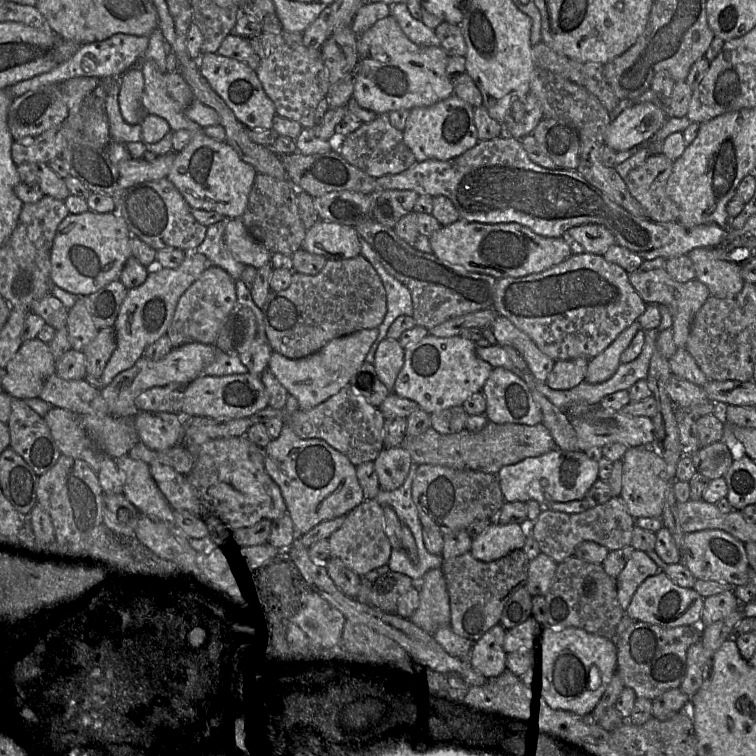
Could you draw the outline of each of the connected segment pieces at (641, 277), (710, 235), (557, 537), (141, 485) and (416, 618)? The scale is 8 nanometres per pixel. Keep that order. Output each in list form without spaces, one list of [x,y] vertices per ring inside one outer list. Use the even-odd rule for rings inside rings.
[[[665,268],[650,271],[640,271],[637,269],[629,274],[629,280],[647,305],[663,305],[670,310],[672,316],[671,329],[673,332],[673,341],[677,348],[686,348],[693,319],[711,295],[708,287],[696,278],[684,283],[677,282],[670,277]]]
[[[497,137],[479,141],[473,148],[460,156],[447,161],[426,160],[416,163],[406,171],[385,175],[376,179],[378,190],[412,190],[419,196],[445,196],[451,200],[460,219],[469,223],[484,224],[517,223],[531,229],[534,233],[549,238],[565,238],[566,232],[573,227],[598,224],[607,228],[614,236],[617,245],[638,254],[644,260],[658,257],[670,259],[687,255],[695,248],[713,248],[724,244],[729,237],[730,227],[722,228],[717,224],[704,224],[685,227],[678,222],[653,222],[648,218],[632,215],[615,203],[604,192],[590,184],[576,170],[546,169],[532,162],[522,146],[521,140],[512,137]]]
[[[612,497],[604,504],[592,507],[584,512],[568,514],[543,508],[537,520],[532,523],[528,519],[520,525],[537,541],[541,553],[552,558],[557,564],[574,556],[574,551],[583,542],[595,542],[609,551],[631,546],[635,520],[628,511],[621,497]]]
[[[128,455],[114,460],[125,476],[122,493],[140,515],[174,526],[174,510],[158,489],[149,465]]]
[[[442,568],[428,571],[417,583],[417,589],[420,595],[420,604],[409,619],[431,635],[440,627],[450,625],[450,601]]]

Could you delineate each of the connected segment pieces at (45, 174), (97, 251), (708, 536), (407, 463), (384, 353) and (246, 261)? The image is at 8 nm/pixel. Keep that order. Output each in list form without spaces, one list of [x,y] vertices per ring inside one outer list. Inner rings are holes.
[[[23,163],[17,165],[20,181],[40,188],[45,196],[65,200],[70,192],[65,180],[58,176],[46,163]]]
[[[87,211],[67,215],[59,224],[53,241],[50,257],[52,286],[78,295],[87,296],[119,280],[122,269],[132,256],[131,234],[117,211],[97,213]]]
[[[703,530],[685,534],[682,561],[696,579],[745,585],[749,579],[749,563],[744,543],[723,530]]]
[[[402,446],[384,448],[373,461],[380,490],[399,488],[405,482],[412,462],[409,452]]]
[[[386,337],[375,351],[374,367],[381,382],[393,392],[396,378],[403,367],[404,349],[397,340]]]
[[[242,218],[227,220],[225,243],[233,257],[245,266],[257,269],[270,264],[273,253],[250,235]]]

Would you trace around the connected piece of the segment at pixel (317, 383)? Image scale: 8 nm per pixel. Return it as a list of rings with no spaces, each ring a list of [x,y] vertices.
[[[377,328],[362,329],[334,338],[319,351],[300,359],[290,359],[273,352],[268,368],[289,395],[297,399],[299,410],[309,410],[349,386],[350,380],[365,362],[366,355],[378,335]]]

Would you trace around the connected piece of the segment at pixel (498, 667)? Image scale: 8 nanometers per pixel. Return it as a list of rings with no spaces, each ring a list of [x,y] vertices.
[[[499,624],[490,628],[473,643],[468,660],[472,667],[487,679],[495,678],[506,670],[503,641],[506,630]]]

